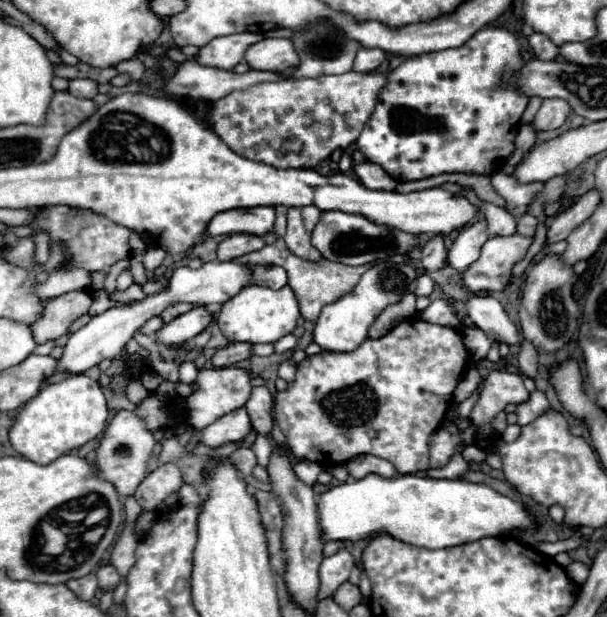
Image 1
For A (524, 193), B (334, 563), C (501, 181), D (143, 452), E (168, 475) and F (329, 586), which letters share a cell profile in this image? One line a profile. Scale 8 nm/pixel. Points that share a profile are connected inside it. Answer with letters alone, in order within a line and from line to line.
A C
B F
D
E

